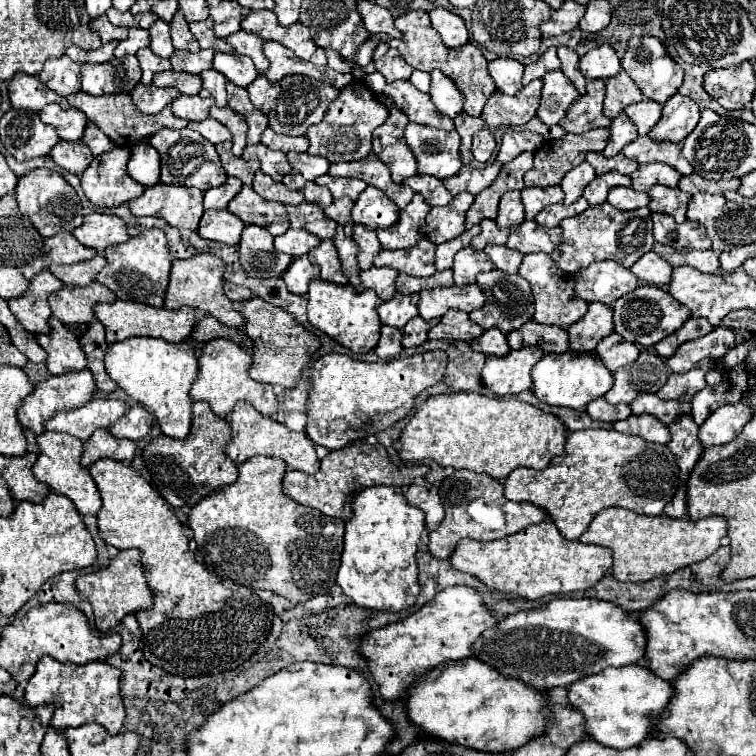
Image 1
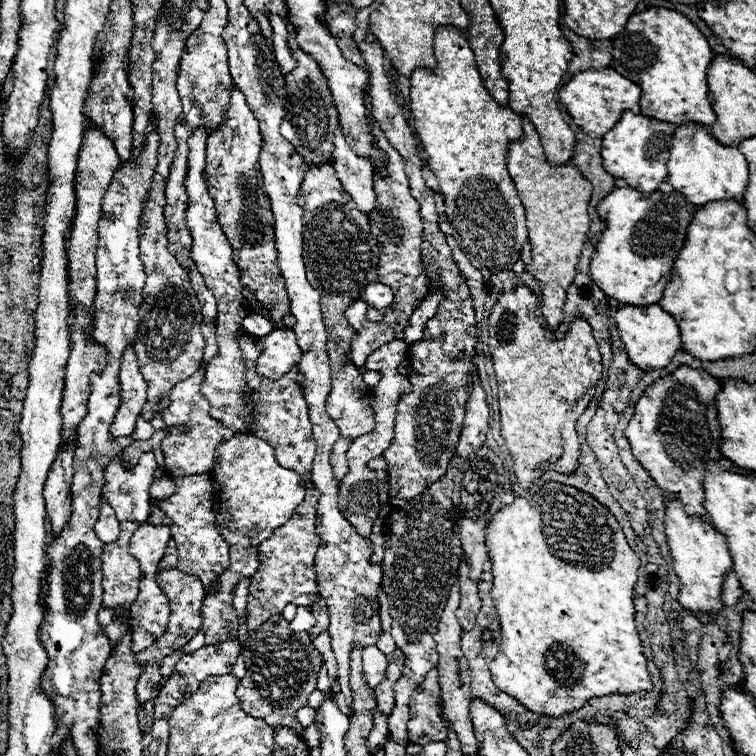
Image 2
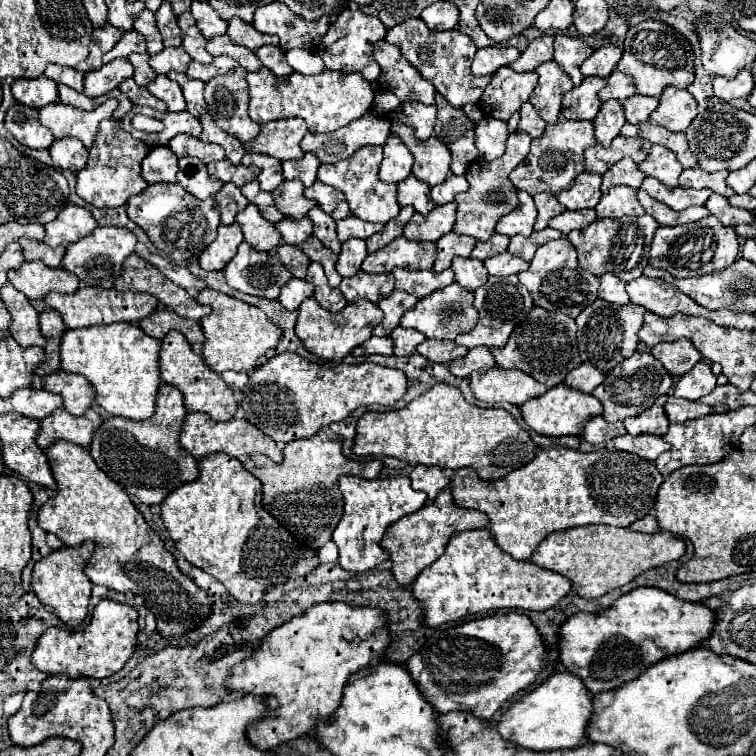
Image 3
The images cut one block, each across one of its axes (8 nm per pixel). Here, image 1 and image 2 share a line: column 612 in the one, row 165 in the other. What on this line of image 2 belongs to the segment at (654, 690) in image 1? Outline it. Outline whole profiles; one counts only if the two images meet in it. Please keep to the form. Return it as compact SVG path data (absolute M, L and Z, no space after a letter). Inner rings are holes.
M680 124L672 138L668 160L668 184L684 194L690 204L702 206L712 200L738 200L748 186L748 162L738 148L722 146L706 126Z

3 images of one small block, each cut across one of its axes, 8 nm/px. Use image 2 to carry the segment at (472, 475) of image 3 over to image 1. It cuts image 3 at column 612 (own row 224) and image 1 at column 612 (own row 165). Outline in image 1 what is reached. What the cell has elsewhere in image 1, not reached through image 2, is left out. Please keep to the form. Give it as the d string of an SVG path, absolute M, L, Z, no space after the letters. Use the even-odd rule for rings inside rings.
M588 428L588 430L576 430L568 434L564 452L554 456L550 466L546 470L532 470L532 468L516 468L510 472L510 476L504 480L504 496L508 500L518 502L530 502L540 508L544 508L550 518L556 522L558 530L568 540L578 540L588 524L594 520L594 516L610 506L620 506L638 514L646 516L658 516L662 514L664 506L670 502L674 492L680 486L680 468L676 462L676 456L670 452L664 444L648 444L640 436L622 434L614 428Z

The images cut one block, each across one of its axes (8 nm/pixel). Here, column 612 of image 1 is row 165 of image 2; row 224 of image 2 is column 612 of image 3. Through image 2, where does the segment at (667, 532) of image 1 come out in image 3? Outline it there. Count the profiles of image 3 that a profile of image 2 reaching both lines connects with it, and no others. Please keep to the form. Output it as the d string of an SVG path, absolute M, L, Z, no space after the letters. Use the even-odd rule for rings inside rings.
M578 526L550 534L532 554L530 560L540 568L554 570L566 576L572 584L572 592L576 592L586 600L594 600L614 588L628 584L630 580L634 580L636 576L654 566L680 560L684 550L686 550L684 540L666 532L640 534L630 528Z

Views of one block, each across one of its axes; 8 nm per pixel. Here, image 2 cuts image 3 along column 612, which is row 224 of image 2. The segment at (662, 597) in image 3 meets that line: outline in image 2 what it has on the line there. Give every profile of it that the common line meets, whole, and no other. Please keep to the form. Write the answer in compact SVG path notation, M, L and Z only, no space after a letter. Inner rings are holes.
M616 188L598 202L596 212L604 222L604 230L590 260L590 276L606 296L622 304L656 304L668 284L664 278L670 278L678 250L684 246L694 206L688 206L686 198L676 190L640 194L632 188Z

